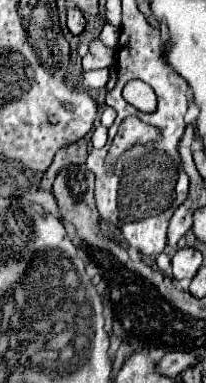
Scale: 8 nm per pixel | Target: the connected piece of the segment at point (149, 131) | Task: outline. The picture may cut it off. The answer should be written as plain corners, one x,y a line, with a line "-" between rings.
129,117
119,125
119,131
109,147
109,167
113,167
113,159
117,159
117,155
123,155
125,151
129,151
129,147
135,147
137,143
145,145
145,143
155,143
157,139
161,139
161,131
157,131
157,127
143,123
137,117

